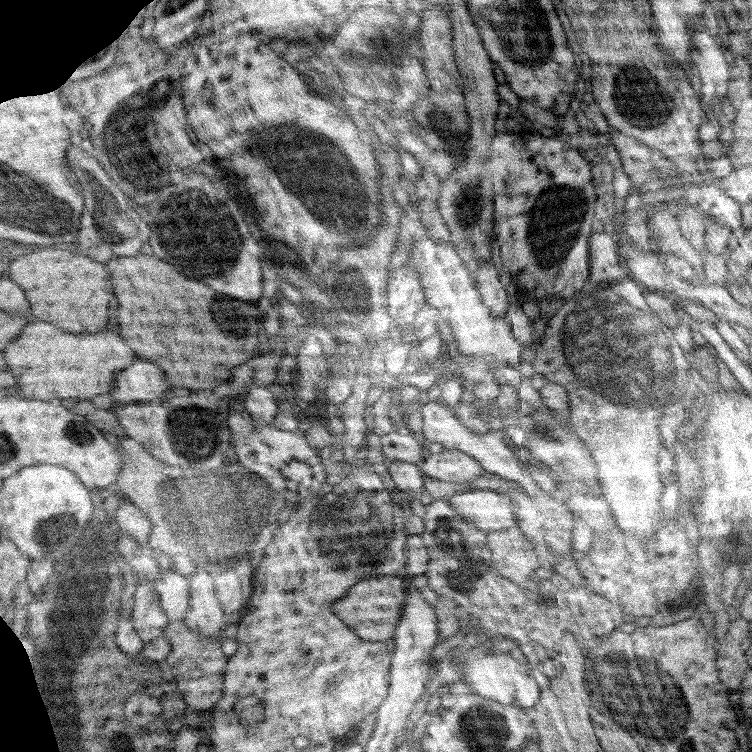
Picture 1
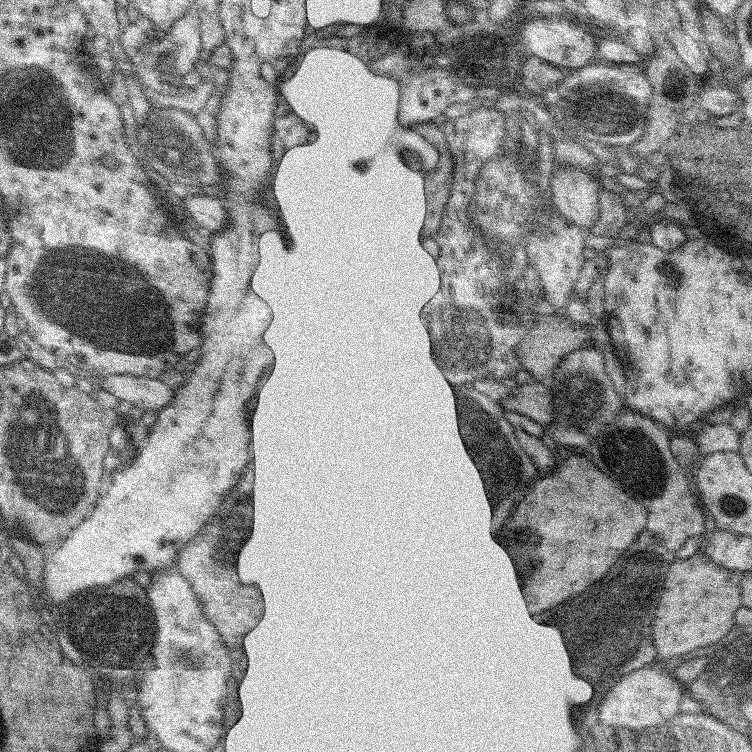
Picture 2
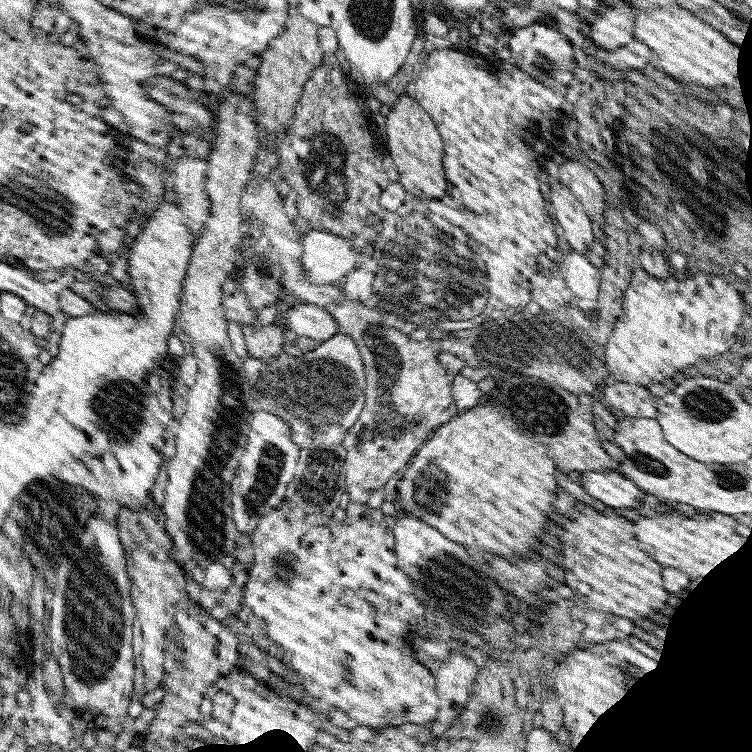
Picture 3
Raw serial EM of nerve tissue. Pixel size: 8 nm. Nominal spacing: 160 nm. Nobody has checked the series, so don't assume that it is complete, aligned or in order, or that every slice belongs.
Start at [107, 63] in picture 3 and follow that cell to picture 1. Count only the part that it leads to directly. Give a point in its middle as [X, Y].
[608, 346]

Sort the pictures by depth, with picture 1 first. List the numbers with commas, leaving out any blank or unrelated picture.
1, 3, 2

